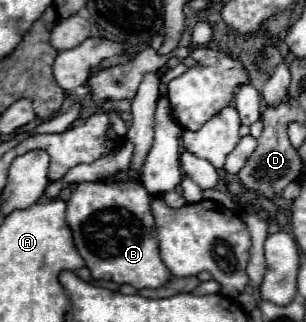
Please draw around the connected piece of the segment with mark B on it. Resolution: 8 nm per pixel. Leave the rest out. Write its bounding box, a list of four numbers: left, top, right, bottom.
[66,180,170,288]

